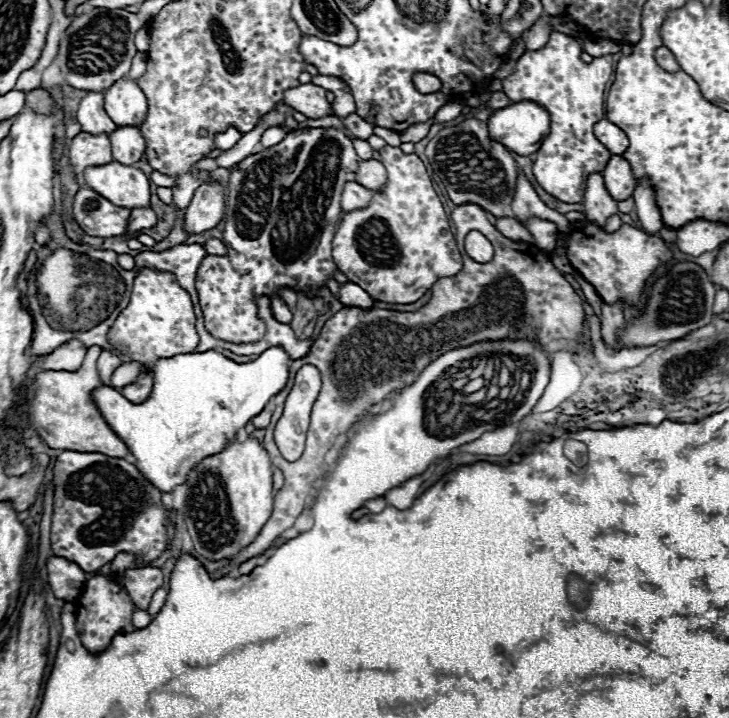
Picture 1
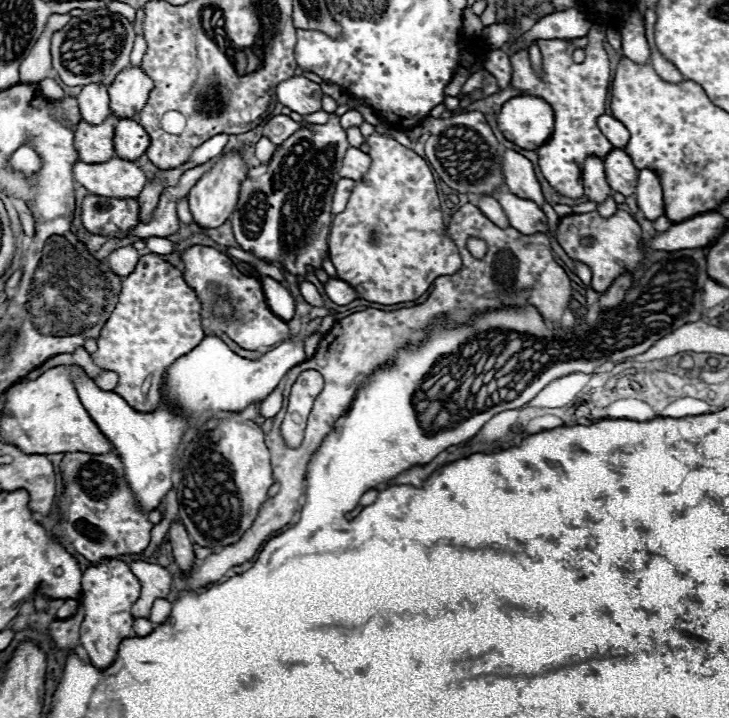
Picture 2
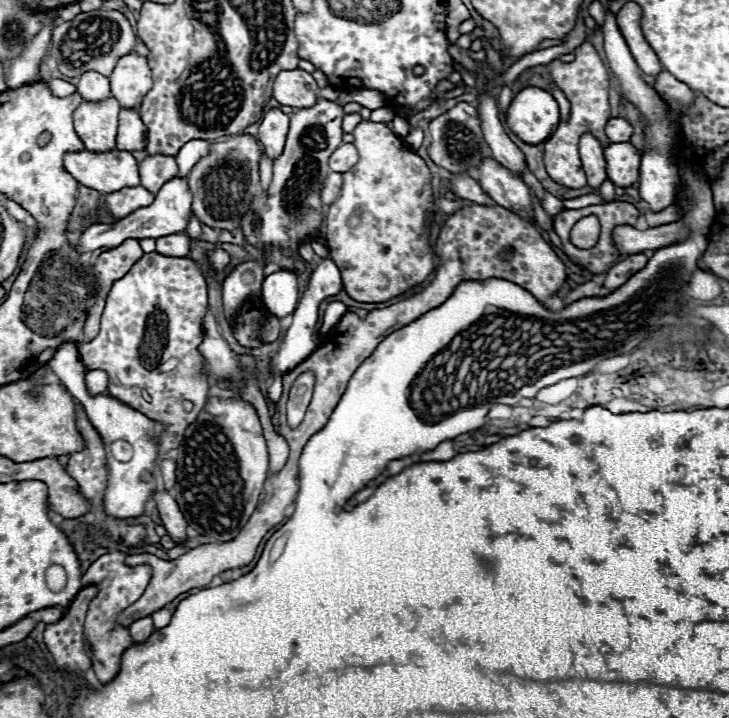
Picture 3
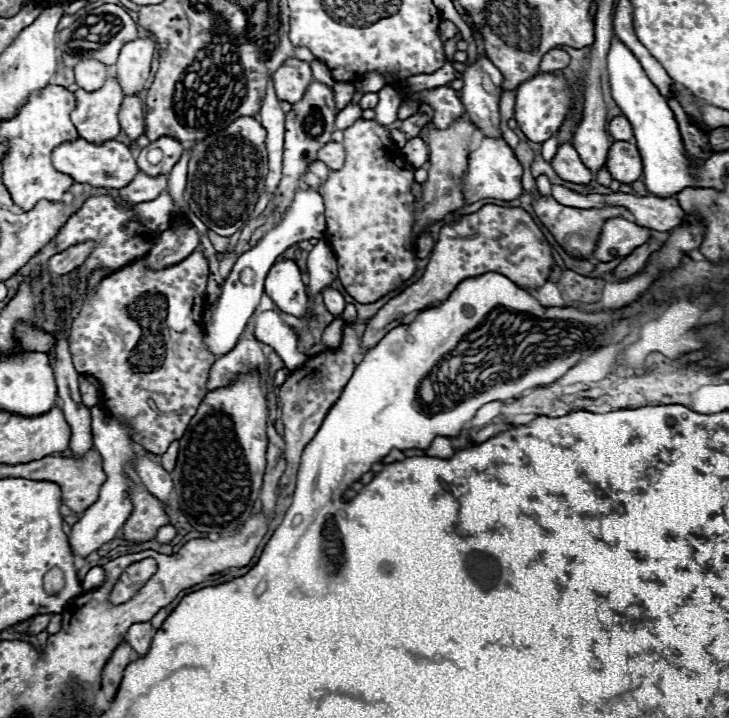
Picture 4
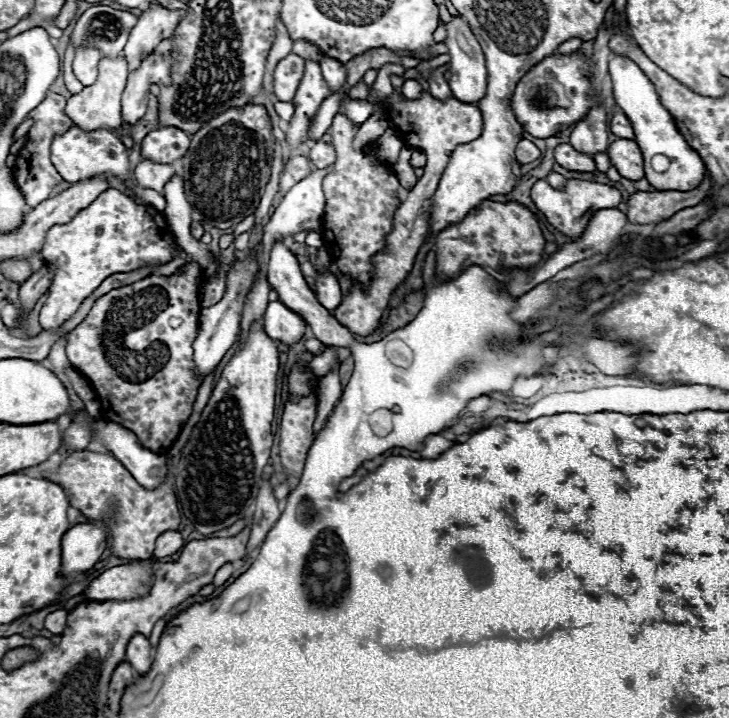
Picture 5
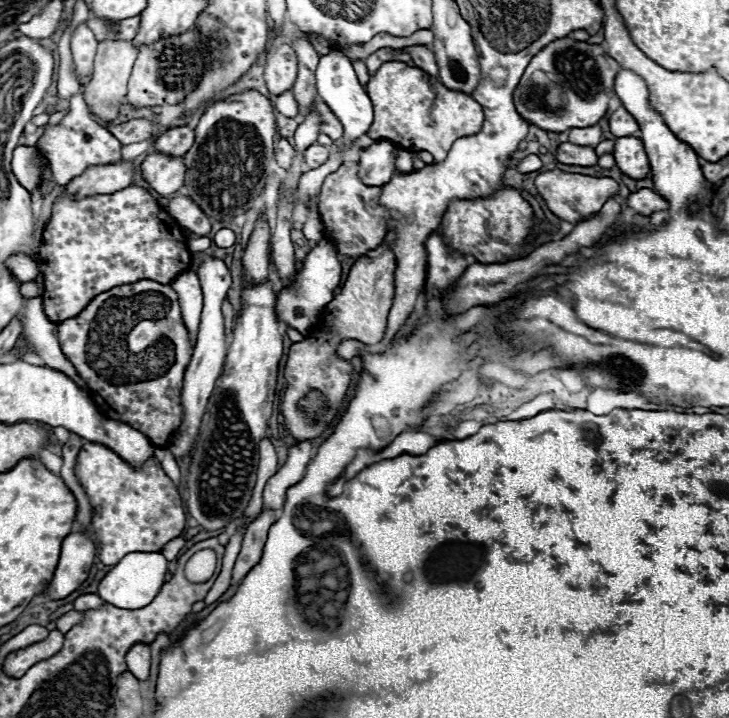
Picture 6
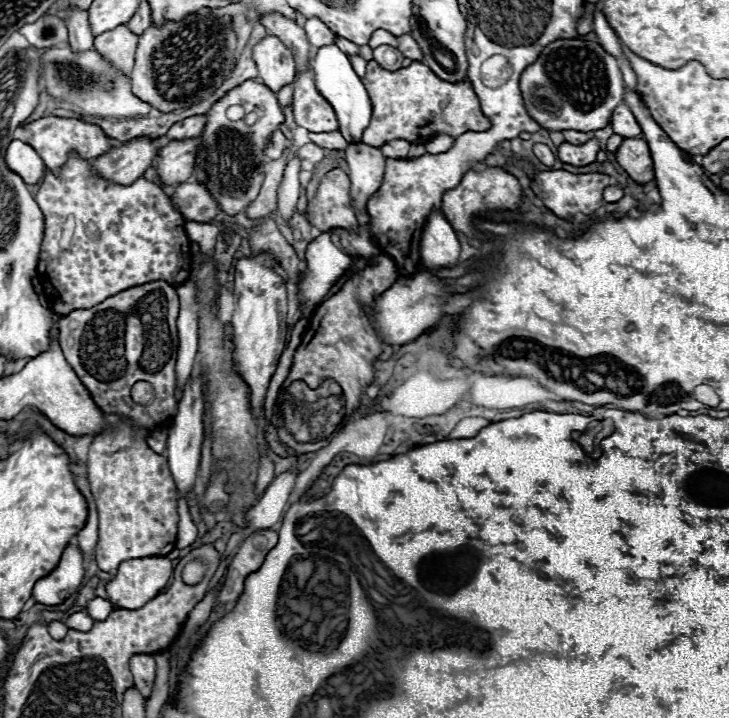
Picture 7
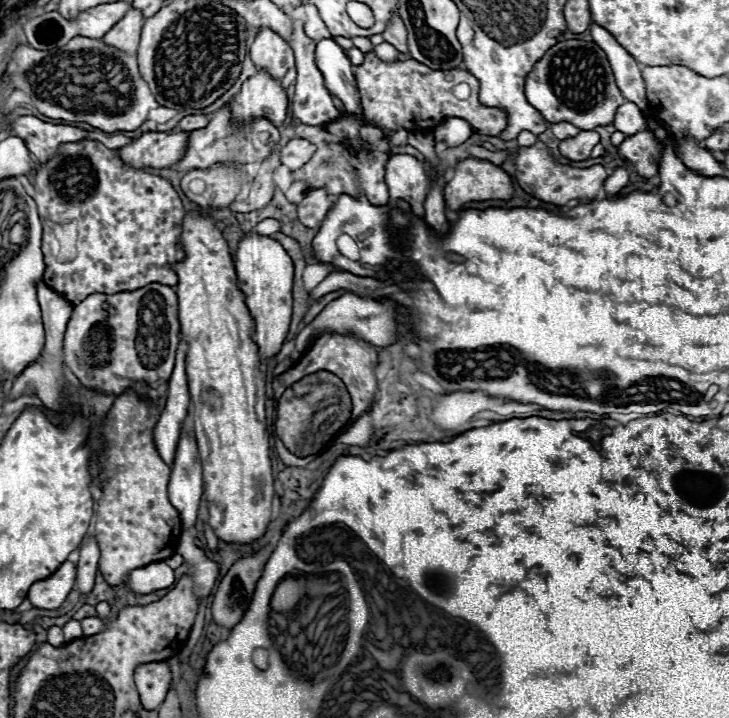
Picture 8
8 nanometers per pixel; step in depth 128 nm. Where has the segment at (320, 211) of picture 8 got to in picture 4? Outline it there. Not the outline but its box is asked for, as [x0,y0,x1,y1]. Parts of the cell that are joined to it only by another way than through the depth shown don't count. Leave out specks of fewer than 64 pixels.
[320,120,414,304]

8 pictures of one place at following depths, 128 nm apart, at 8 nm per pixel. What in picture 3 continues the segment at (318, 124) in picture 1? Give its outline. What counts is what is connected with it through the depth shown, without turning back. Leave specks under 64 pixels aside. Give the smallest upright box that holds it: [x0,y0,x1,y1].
[258,108,290,160]

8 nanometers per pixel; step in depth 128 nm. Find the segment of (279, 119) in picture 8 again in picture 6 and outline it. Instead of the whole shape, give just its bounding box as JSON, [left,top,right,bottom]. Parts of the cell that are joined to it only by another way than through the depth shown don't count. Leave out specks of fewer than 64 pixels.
[180,90,274,220]

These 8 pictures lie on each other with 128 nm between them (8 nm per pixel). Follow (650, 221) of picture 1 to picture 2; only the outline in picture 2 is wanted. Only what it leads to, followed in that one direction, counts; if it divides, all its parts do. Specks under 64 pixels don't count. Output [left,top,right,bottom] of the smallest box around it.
[636,168,664,220]

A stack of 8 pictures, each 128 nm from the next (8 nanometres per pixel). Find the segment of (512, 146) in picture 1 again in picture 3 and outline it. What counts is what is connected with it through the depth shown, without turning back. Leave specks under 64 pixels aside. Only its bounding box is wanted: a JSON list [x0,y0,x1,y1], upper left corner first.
[506,86,558,144]

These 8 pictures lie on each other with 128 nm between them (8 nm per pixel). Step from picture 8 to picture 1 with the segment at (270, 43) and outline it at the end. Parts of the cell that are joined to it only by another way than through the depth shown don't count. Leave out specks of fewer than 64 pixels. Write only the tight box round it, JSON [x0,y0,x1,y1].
[282,82,330,120]

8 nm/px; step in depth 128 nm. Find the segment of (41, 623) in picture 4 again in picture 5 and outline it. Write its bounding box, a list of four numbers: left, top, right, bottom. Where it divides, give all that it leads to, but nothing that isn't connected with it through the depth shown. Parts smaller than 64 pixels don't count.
[44,610,68,634]

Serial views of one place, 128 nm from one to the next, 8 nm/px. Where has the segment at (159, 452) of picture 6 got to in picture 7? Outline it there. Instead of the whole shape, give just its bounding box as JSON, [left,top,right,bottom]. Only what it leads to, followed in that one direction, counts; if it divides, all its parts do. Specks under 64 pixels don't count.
[176,498,196,550]

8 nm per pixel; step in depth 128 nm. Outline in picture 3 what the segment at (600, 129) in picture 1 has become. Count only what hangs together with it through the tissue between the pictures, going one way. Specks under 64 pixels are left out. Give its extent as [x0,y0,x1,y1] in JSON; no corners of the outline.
[606,118,632,142]

